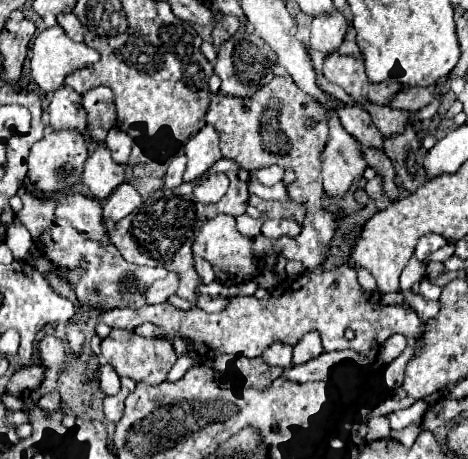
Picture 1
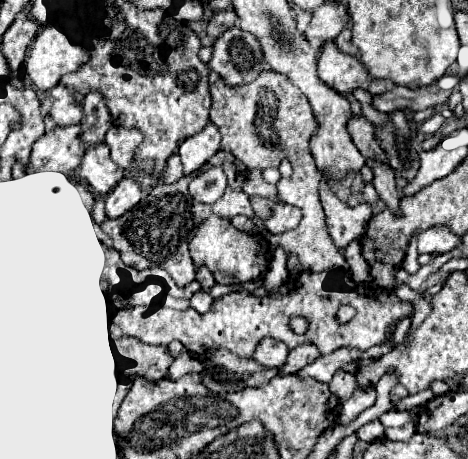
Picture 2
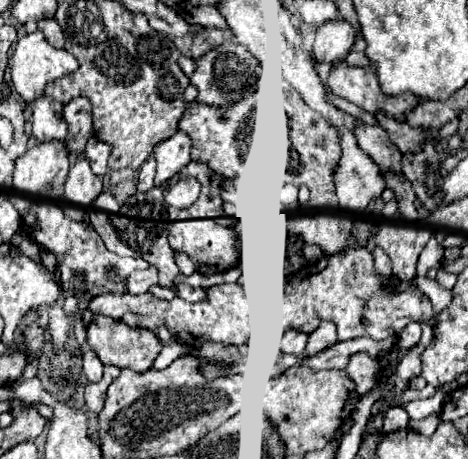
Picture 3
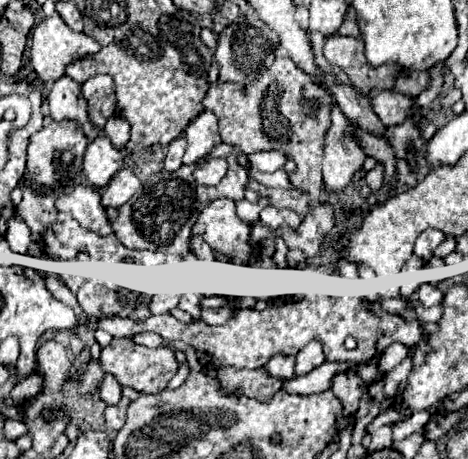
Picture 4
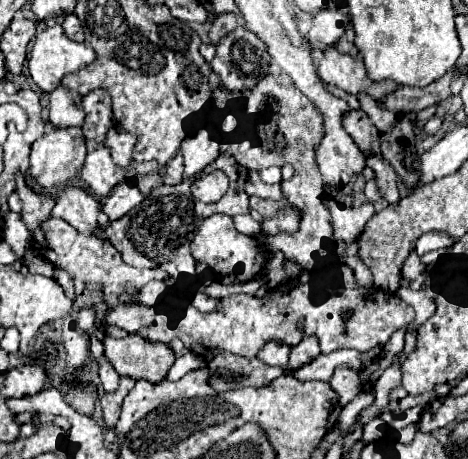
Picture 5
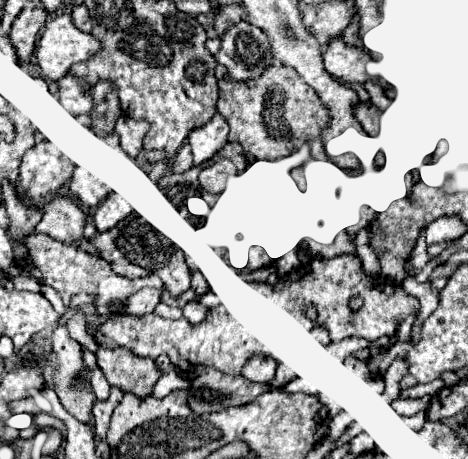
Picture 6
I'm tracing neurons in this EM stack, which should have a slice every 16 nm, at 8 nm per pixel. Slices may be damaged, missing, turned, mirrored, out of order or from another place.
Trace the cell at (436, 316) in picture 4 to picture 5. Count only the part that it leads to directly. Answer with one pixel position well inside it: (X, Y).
(424, 307)

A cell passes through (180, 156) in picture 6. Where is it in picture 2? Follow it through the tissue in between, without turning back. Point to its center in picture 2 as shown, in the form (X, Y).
(173, 172)

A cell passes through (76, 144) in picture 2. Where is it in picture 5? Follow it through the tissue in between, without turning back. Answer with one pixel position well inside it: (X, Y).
(57, 160)

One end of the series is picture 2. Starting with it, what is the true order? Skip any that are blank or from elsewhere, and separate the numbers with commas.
2, 6, 5, 3, 1, 4

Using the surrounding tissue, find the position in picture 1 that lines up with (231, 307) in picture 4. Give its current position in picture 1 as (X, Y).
(230, 294)

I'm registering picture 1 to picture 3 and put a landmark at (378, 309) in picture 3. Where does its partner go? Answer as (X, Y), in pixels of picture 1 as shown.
(362, 321)

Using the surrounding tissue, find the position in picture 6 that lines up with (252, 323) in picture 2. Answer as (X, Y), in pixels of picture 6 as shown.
(240, 337)

